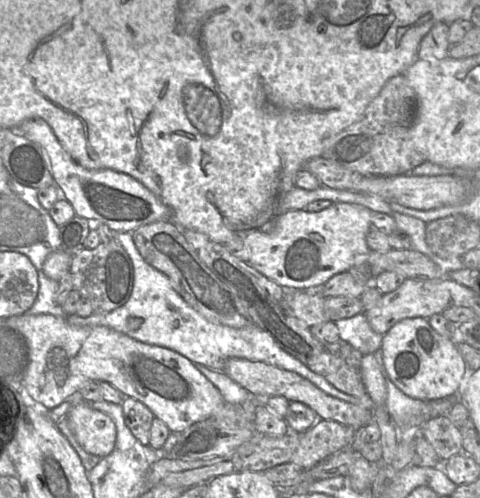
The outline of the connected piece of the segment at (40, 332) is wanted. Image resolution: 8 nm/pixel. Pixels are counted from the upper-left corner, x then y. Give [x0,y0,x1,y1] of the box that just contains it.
[5,313,226,432]

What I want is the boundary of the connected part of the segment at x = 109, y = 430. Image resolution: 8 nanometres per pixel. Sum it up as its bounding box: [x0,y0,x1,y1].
[67,399,117,458]

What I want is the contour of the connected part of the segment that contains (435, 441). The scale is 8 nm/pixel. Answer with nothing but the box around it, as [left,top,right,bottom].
[421,415,463,460]

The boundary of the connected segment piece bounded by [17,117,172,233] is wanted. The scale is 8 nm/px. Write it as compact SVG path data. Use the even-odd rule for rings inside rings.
M42 118L24 121L17 129L38 143L48 154L51 172L60 192L75 210L76 215L97 218L111 229L132 233L138 227L160 220L172 220L171 209L152 191L133 177L110 169L90 170L77 163L64 149L50 125Z

